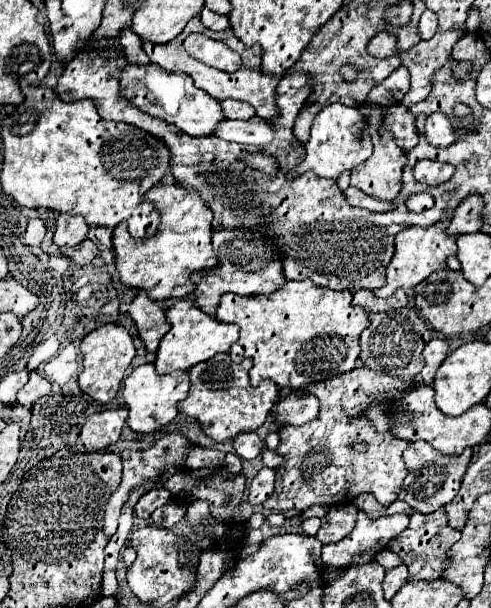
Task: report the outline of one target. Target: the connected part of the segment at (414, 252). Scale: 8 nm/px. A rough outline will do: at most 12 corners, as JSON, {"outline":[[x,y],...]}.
{"outline":[[448,221],[406,227],[376,297],[410,295],[456,255]]}

